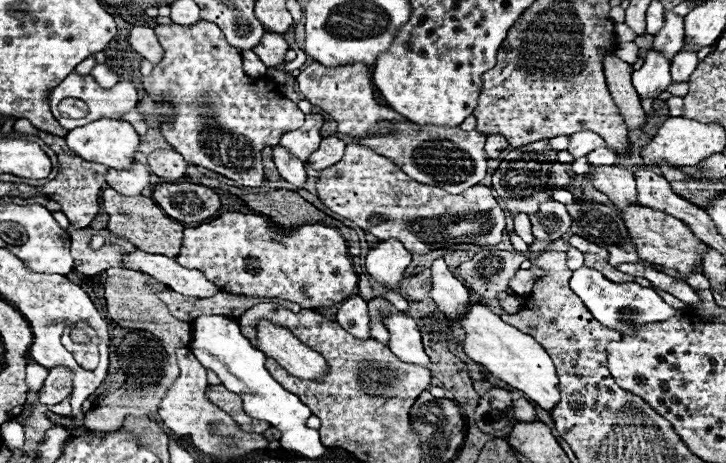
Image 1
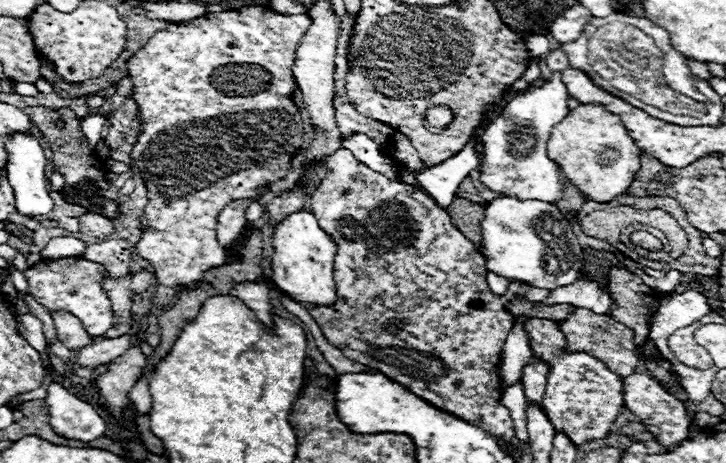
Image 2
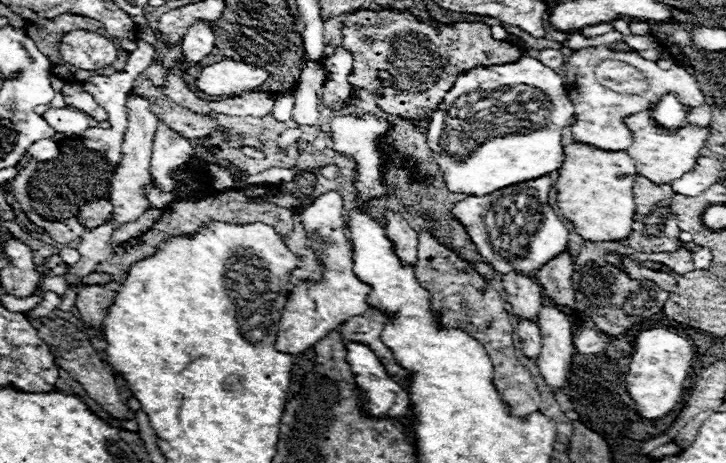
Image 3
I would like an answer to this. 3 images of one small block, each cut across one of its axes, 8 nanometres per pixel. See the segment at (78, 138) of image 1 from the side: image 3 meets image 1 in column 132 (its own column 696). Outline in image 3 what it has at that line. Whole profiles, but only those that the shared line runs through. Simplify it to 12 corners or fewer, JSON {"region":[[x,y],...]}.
{"region":[[648,112],[624,120],[636,172],[670,184],[696,166],[708,128],[662,134]]}

